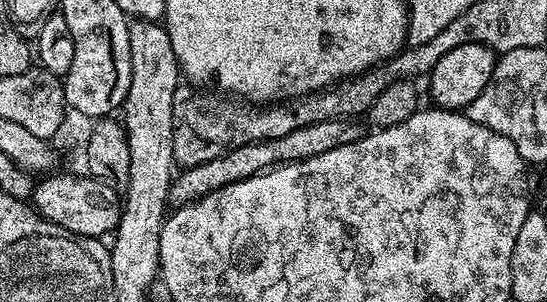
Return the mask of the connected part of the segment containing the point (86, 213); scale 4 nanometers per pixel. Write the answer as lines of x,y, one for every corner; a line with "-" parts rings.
64,173
60,177
57,175
46,175
35,184
32,194
32,205
38,216
45,221
51,221
53,225
59,229
66,230
67,233
73,233
76,237
96,237
99,239
105,238
105,233
113,234
118,227
118,223
122,217
122,208
120,197
116,192
113,184
107,183
104,180
99,180
91,175
83,175
84,177
69,177

